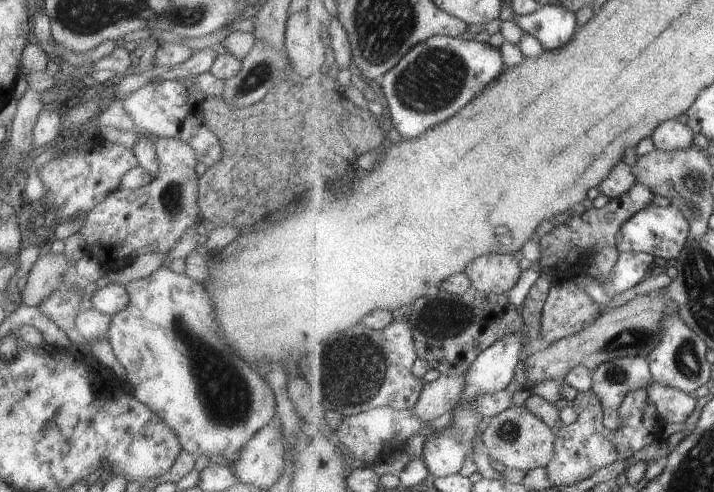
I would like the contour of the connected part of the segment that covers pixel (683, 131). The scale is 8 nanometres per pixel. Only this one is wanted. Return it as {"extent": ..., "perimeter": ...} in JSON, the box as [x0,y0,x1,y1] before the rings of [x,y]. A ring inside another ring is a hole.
{"extent":[653,120,696,151],"perimeter":[[[670,120],[670,122],[664,122],[660,130],[656,130],[653,140],[657,149],[666,151],[688,149],[694,146],[696,132],[688,123]]]}

